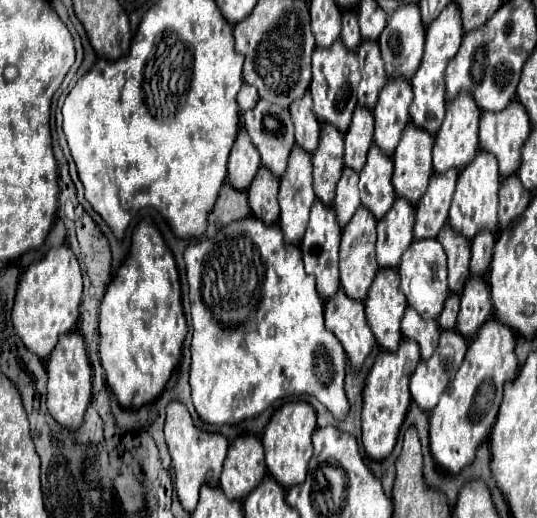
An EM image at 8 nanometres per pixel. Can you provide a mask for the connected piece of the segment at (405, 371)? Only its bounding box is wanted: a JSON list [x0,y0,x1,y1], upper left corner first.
[361,338,421,462]

